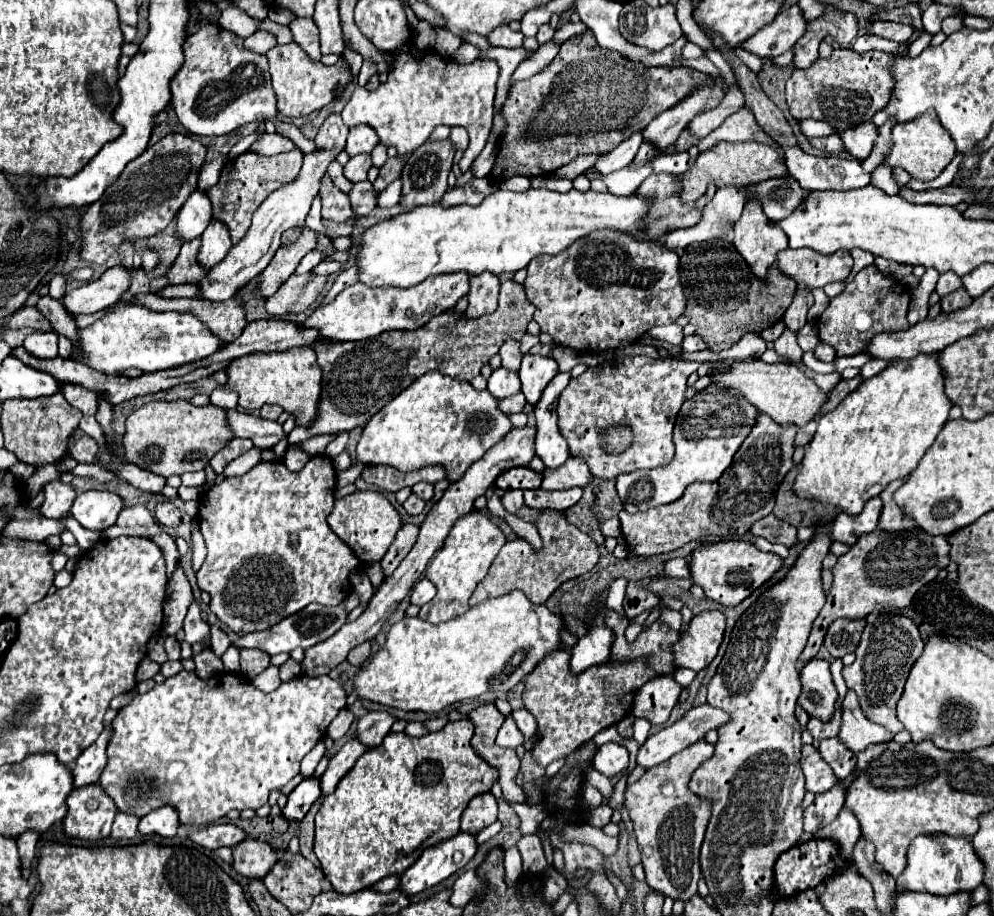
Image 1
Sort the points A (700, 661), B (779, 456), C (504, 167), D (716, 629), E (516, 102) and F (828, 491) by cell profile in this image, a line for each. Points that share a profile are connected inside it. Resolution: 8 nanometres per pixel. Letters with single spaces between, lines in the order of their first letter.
A D
B
C E
F

